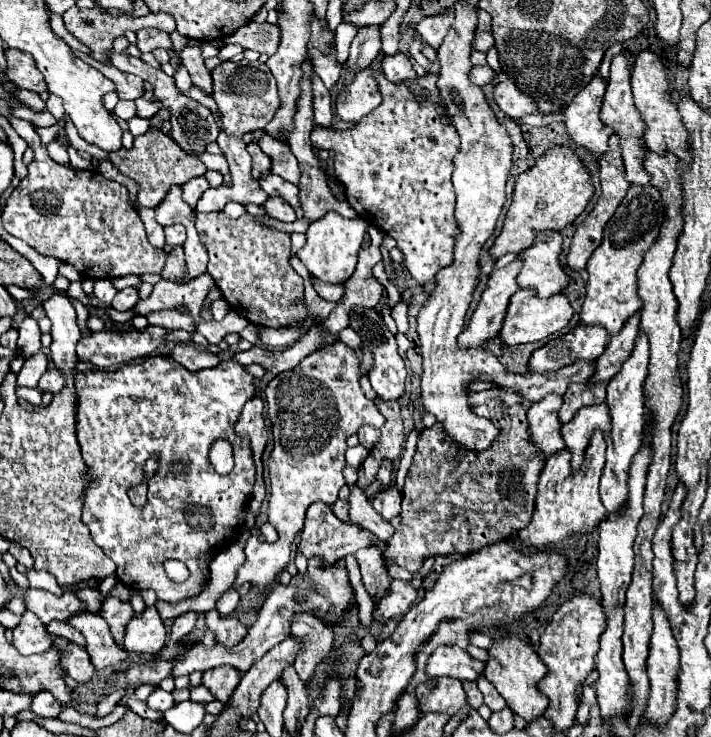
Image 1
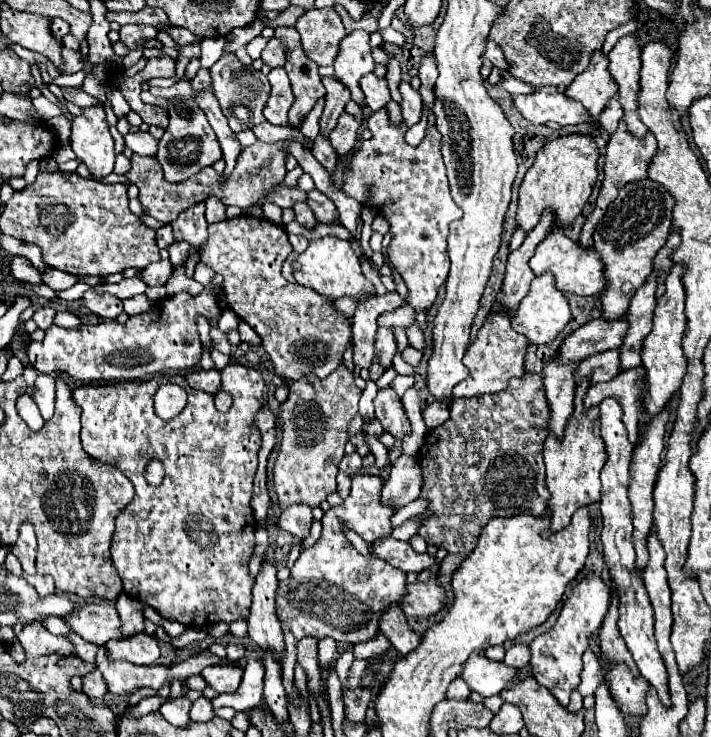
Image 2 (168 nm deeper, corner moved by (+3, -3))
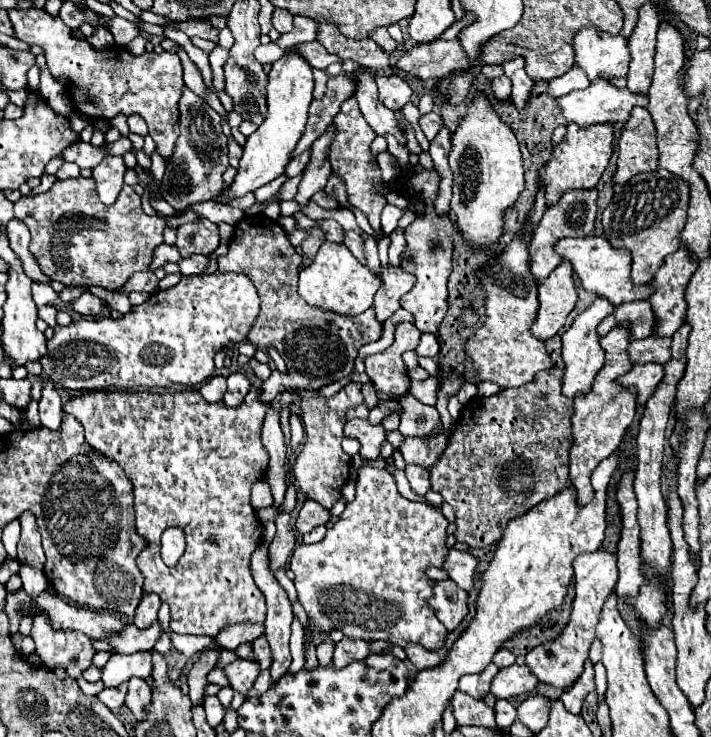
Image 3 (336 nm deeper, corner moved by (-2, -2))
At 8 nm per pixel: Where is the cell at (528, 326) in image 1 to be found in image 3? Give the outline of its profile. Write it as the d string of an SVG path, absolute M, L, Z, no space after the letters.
M561 262L539 284L539 302L541 306L537 312L537 320L531 326L531 332L539 340L549 340L561 330L577 302L577 288L569 262Z

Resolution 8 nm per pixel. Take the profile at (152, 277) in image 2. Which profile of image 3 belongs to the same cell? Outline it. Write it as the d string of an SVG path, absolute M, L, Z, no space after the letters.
M147 270L147 272L139 272L139 274L131 274L131 278L123 284L123 288L119 292L123 294L131 294L131 292L155 292L159 284L159 278Z

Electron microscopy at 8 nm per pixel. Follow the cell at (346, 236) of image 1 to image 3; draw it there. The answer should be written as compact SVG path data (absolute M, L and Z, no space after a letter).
M325 242L319 248L313 264L303 268L299 274L299 294L305 298L307 304L343 316L355 316L365 312L371 306L379 284L381 280L371 274L367 266L359 264L347 246L335 242Z

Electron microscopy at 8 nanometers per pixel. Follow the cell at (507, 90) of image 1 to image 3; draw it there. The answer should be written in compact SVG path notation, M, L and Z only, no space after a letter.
M597 78L591 82L589 88L585 90L575 90L567 96L557 98L557 104L563 110L563 116L569 122L575 122L579 126L591 126L597 122L627 122L627 118L631 116L631 110L635 106L643 106L647 108L649 98L645 94L631 94L627 88L615 88L609 80Z

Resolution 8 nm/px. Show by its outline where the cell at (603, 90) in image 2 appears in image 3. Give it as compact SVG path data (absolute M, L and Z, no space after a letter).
M585 28L575 34L573 50L577 66L587 72L589 80L599 76L607 80L625 76L631 64L627 40L621 38L621 34L607 34L603 30Z

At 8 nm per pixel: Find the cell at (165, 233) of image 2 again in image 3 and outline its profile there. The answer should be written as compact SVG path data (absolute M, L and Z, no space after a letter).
M161 244L155 254L153 254L153 260L151 260L151 272L155 272L157 268L163 268L165 264L169 262L179 262L181 260L181 254L175 246L169 246L169 244Z

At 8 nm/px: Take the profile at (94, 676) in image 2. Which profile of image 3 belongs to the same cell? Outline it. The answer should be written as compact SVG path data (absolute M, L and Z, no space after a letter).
M121 684L119 688L105 688L99 694L99 700L109 708L109 710L117 710L125 704L125 696L127 696L127 684Z

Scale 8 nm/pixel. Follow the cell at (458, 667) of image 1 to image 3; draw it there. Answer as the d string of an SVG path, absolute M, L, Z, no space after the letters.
M509 666L509 668L501 668L499 674L493 678L491 682L491 694L497 698L519 698L523 694L531 694L535 690L535 686L539 684L539 680L531 674L531 670L527 666Z

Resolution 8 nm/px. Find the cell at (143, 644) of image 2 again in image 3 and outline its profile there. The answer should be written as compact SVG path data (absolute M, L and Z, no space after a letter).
M135 652L135 654L111 654L111 660L103 666L103 686L115 688L131 678L149 678L151 674L151 652Z

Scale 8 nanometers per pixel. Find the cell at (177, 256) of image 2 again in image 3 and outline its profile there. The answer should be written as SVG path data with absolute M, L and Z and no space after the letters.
M201 254L191 256L191 258L183 258L179 262L181 274L185 274L185 276L201 276L201 274L205 274L207 266L209 266L209 260L207 260L207 256L201 256Z

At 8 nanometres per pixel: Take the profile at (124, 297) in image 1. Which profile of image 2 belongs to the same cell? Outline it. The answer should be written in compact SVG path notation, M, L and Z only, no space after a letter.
M88 289L84 293L84 305L92 313L96 313L96 315L100 315L104 319L116 319L122 313L122 299L118 299L114 295L108 295L108 293L98 295L92 289Z

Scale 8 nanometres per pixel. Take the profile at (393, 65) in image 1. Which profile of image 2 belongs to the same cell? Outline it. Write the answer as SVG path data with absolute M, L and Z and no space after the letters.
M400 81L398 85L400 93L402 93L402 103L400 103L400 109L402 109L402 119L412 127L414 123L420 121L420 111L422 111L422 97L416 89L412 89L410 83L406 81Z

